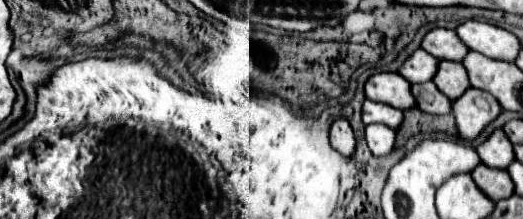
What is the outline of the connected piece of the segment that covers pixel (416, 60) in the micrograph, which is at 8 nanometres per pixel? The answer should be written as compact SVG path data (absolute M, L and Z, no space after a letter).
M418 49L400 69L400 75L404 79L408 79L410 83L424 83L424 81L432 81L436 75L440 59L432 57L430 53L426 53L424 49Z

